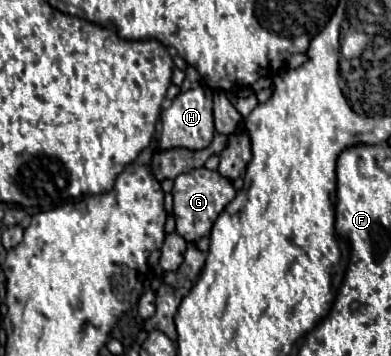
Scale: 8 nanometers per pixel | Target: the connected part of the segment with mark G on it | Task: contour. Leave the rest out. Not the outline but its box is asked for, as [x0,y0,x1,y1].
[173,167,235,243]

